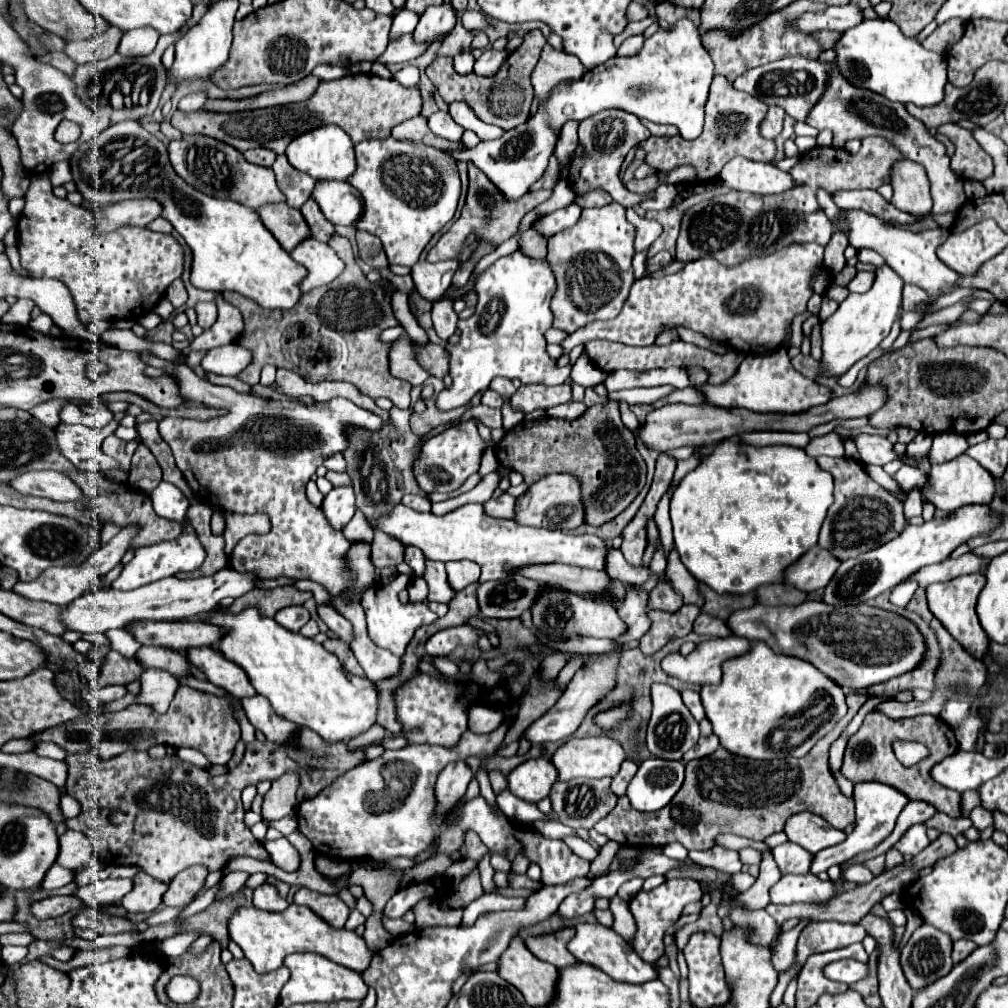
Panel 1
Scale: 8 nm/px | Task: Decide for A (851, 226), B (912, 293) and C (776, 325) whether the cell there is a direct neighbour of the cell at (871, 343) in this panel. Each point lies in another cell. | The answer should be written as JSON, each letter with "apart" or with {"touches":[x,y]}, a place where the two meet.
{"A":{"touches":[895,272]},"B":{"touches":[901,294]},"C":"apart"}

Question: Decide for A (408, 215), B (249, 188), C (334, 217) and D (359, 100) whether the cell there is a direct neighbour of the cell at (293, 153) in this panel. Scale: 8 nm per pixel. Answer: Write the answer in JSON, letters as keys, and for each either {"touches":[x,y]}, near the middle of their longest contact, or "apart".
{"A":{"touches":[355,162]},"B":"apart","C":{"touches":[330,180]},"D":{"touches":[320,126]}}

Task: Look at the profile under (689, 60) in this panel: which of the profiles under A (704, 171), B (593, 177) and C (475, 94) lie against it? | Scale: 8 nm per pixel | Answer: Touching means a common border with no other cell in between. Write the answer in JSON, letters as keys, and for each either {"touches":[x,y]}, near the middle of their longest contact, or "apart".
{"A":{"touches":[704,115]},"B":{"touches":[611,109]},"C":{"touches":[518,124]}}

